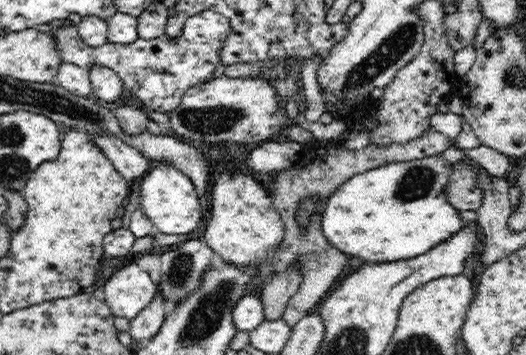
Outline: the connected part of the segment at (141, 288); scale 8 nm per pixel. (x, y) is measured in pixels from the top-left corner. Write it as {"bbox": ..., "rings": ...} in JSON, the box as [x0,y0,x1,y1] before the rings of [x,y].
{"bbox":[102,263,157,320],"rings":[[[131,263],[113,275],[102,286],[105,299],[116,317],[133,320],[156,295],[157,285],[148,272]]]}

